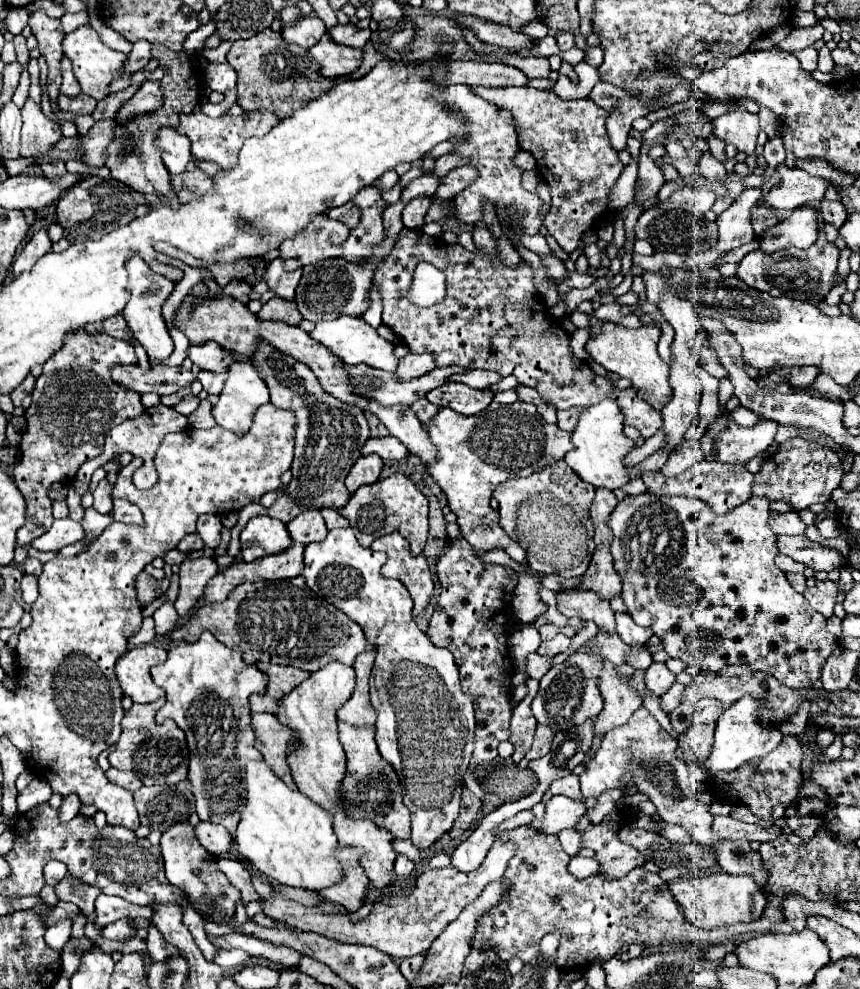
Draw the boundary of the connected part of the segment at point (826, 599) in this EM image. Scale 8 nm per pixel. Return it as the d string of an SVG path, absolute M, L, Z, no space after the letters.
M816 585L812 589L804 591L806 601L810 603L810 607L814 607L814 611L822 613L824 617L830 617L834 613L834 601L836 597L830 597L830 585Z

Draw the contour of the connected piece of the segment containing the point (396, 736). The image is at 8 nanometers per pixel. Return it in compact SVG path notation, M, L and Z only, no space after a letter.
M332 529L328 537L320 543L310 543L304 549L304 579L306 585L320 597L324 597L334 607L340 607L350 619L354 619L366 633L366 639L376 649L376 663L372 669L370 699L378 713L376 721L376 743L380 755L394 767L400 777L404 791L404 805L412 817L412 843L424 851L444 833L448 833L458 817L460 793L464 787L464 769L468 769L472 749L474 749L474 705L460 689L458 667L446 649L430 643L426 633L418 629L412 617L412 597L406 587L396 579L386 579L380 575L386 563L384 553L362 547L354 531Z

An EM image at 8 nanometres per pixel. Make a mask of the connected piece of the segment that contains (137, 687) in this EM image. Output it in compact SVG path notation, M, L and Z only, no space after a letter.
M152 643L128 651L116 663L116 679L124 695L142 705L164 697L164 689L160 689L150 677L150 667L164 663L166 655L166 649L154 647Z

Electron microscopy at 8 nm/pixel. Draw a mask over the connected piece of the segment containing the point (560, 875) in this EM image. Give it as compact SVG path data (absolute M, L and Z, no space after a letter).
M516 827L502 831L498 837L502 843L512 841L516 847L514 857L508 861L508 869L504 873L504 883L508 883L508 891L498 901L496 907L492 907L488 913L478 917L476 933L472 935L472 949L494 949L496 955L502 961L510 961L518 957L522 963L530 963L536 959L540 939L544 933L560 931L560 947L556 963L562 971L576 971L586 969L594 959L610 959L616 953L620 953L626 945L632 943L644 943L646 949L650 947L680 947L680 945L692 945L696 943L696 927L684 919L684 913L680 911L680 905L672 897L668 885L660 879L660 875L648 873L644 869L630 871L624 879L618 881L606 881L600 875L592 875L588 879L572 879L568 875L568 855L562 851L562 845L556 835L546 835L540 831L534 831L532 827Z

